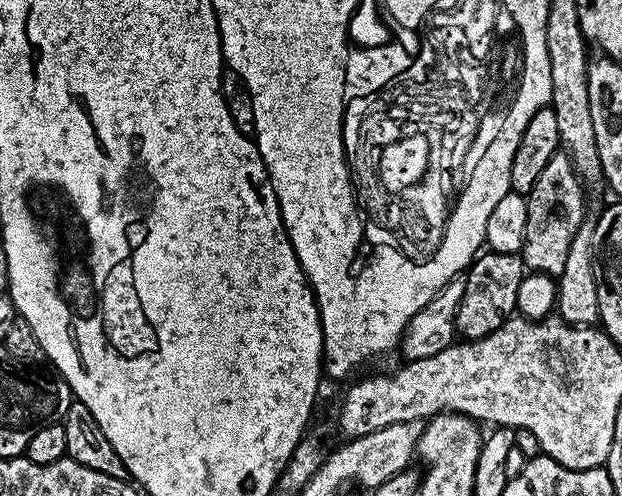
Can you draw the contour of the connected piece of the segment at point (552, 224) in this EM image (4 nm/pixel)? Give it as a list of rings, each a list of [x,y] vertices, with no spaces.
[[[559,153],[544,165],[540,177],[536,177],[536,185],[532,185],[526,196],[528,225],[524,225],[524,245],[520,254],[527,272],[539,271],[537,274],[542,277],[557,277],[564,273],[572,237],[576,237],[582,220],[588,215],[582,191],[584,184],[575,173],[569,155]]]

